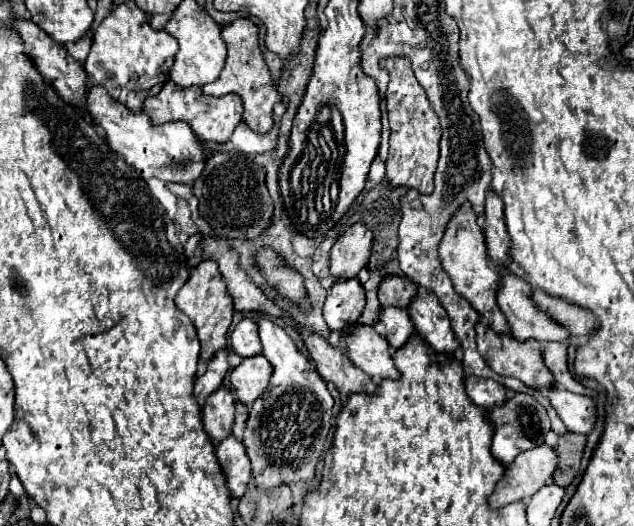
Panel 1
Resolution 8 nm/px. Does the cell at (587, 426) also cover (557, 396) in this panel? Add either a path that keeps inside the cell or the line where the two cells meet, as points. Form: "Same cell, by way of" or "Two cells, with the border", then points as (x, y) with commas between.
Same cell, by way of (585, 427)

